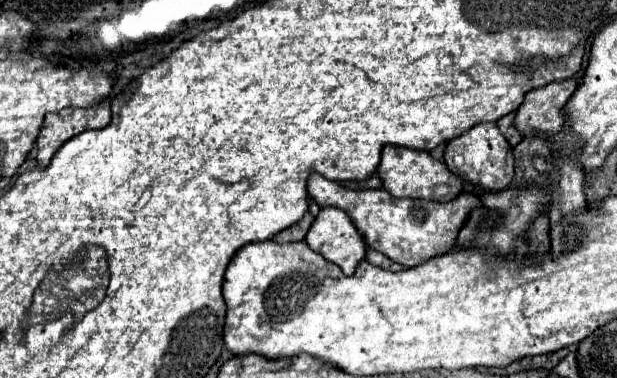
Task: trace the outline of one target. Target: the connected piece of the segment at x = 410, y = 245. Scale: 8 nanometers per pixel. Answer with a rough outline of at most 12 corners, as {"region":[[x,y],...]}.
{"region":[[312,172],[308,194],[342,208],[366,244],[414,268],[456,246],[480,198],[394,198]]}

